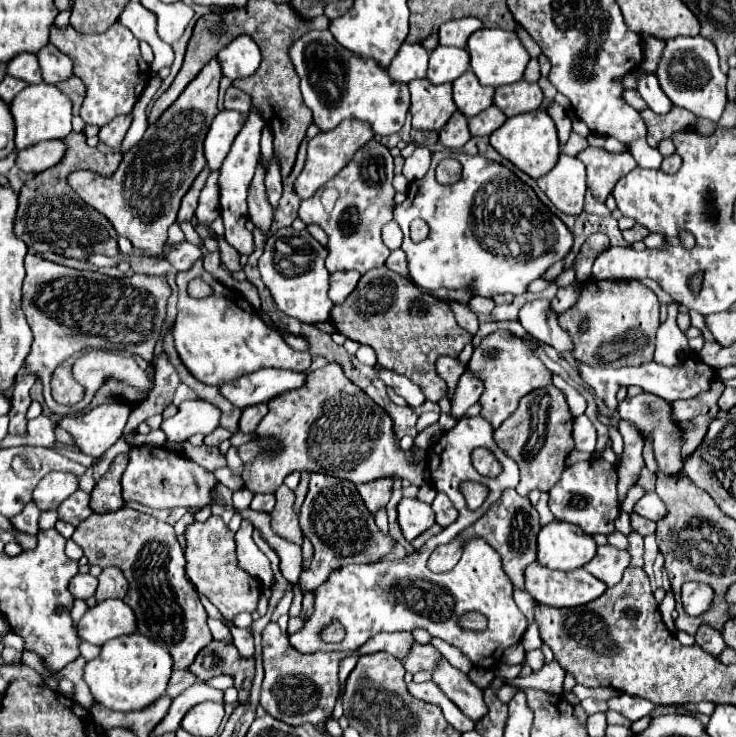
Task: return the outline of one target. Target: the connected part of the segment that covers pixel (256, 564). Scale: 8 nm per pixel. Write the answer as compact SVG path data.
M243 521L239 531L235 533L235 541L237 541L237 565L247 571L251 577L259 579L265 587L271 587L273 581L273 573L271 573L271 565L269 559L259 551L259 547L255 545L255 541L251 539L253 533L253 525L249 521Z

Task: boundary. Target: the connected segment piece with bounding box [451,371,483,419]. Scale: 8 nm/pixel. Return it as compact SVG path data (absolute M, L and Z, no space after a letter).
M465 371L457 383L457 391L453 395L451 401L451 417L459 419L461 415L465 415L465 411L479 401L481 395L481 381L477 377L473 377L471 371Z

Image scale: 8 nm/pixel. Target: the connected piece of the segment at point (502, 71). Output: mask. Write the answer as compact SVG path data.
M479 29L475 31L469 41L467 49L471 55L471 69L477 75L481 85L491 85L491 87L501 87L515 83L523 79L523 71L529 63L529 53L519 41L517 33L513 31L503 31L503 29Z

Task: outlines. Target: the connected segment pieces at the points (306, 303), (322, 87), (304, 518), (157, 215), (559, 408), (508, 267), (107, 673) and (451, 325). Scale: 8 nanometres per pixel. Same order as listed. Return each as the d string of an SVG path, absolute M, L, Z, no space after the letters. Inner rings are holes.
M293 227L277 229L265 243L265 253L259 259L259 271L263 283L271 291L277 307L299 319L301 323L319 323L329 319L333 301L327 297L329 291L329 271L325 269L327 249L315 241L309 231L295 231Z
M329 29L309 31L289 47L289 59L301 79L305 105L313 113L313 123L321 131L335 129L343 119L367 121L375 135L397 133L409 111L409 89L405 83L389 79L385 67L375 59L353 55L341 47Z
M311 473L309 479L309 493L305 497L305 503L301 507L301 529L303 533L311 539L315 557L313 563L307 571L301 573L299 577L299 587L301 593L305 595L307 591L313 591L325 577L349 563L373 563L379 561L381 557L389 555L393 551L393 537L385 535L379 531L375 525L373 513L365 507L361 495L357 493L355 485L331 475L321 475L321 473Z
M211 59L185 87L177 101L147 127L141 143L123 155L113 177L101 177L93 171L75 171L69 175L69 185L81 195L81 199L101 211L113 223L115 231L131 239L133 247L145 251L145 255L161 253L167 241L167 229L177 219L181 197L205 167L203 139L217 115L219 79L219 63L217 59Z
M547 385L527 393L515 413L503 421L503 425L495 431L497 443L511 455L521 469L521 483L517 485L517 493L527 497L531 489L549 491L557 479L561 479L563 463L567 455L573 451L573 415L569 413L565 395L555 387Z
M435 151L429 171L425 173L423 179L415 179L415 181L409 183L407 199L405 199L401 205L395 207L393 219L397 221L397 225L401 227L401 231L403 231L403 235L405 235L401 249L407 253L407 263L409 263L411 279L413 279L413 283L417 283L419 287L425 287L425 289L429 289L429 291L437 291L439 287L445 287L445 289L461 289L461 287L473 285L475 295L483 295L483 297L493 297L493 295L497 295L497 293L521 295L521 293L527 291L527 285L529 285L531 281L539 279L555 261L561 261L561 259L571 251L571 245L573 245L573 235L571 235L571 231L565 227L565 223L563 223L557 215L553 215L553 213L547 209L547 205L541 203L541 199L535 195L535 191L533 191L529 185L525 185L525 183L523 183L511 169L507 169L505 165L495 163L495 161L489 161L487 157L481 157L481 155L465 155L465 153L453 153L453 151L445 151L445 153ZM445 157L455 157L455 159L463 165L463 175L461 175L461 179L459 179L457 183L453 183L453 185L439 185L437 179L435 179L435 167L437 167L437 163L439 163L441 159L445 159ZM413 219L425 219L427 225L429 225L429 237L427 237L425 241L421 241L421 243L413 243L413 241L409 239L409 223L411 223Z
M141 633L111 639L101 647L101 655L85 665L85 681L91 695L103 707L111 711L139 711L165 695L171 677L173 659L169 651L161 649L157 643L149 641Z
M387 267L367 271L349 299L333 307L331 321L341 335L373 347L377 361L385 369L401 373L417 383L429 401L439 401L447 393L445 381L435 371L435 361L443 355L457 357L473 339L473 335L457 325L447 301L423 293L407 277Z

